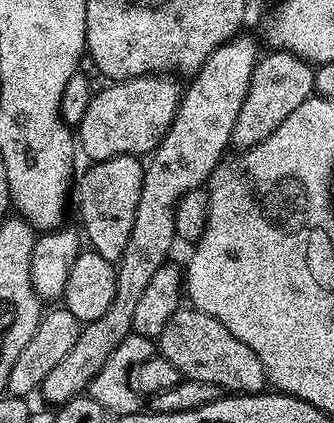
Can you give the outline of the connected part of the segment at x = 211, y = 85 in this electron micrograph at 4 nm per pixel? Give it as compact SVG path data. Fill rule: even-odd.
M239 35L231 41L224 42L203 63L198 72L189 78L190 86L185 86L182 100L178 103L178 110L164 135L164 139L149 154L142 171L142 186L140 187L140 203L136 203L136 219L132 223L132 235L128 235L128 247L124 247L124 255L116 263L116 295L112 295L112 307L100 315L100 319L87 321L83 324L76 347L64 355L61 363L56 363L56 368L49 372L44 379L40 390L43 397L51 406L63 405L68 399L83 396L89 390L92 379L108 363L112 351L120 347L120 343L129 337L132 332L132 315L136 315L136 306L139 305L144 291L148 291L148 283L171 260L170 248L176 245L174 232L176 231L176 203L188 191L201 189L209 182L212 171L224 160L225 149L231 148L232 127L236 127L236 115L240 115L240 107L244 107L244 95L248 95L248 87L252 79L254 65L258 62L260 50L258 45L250 37Z

